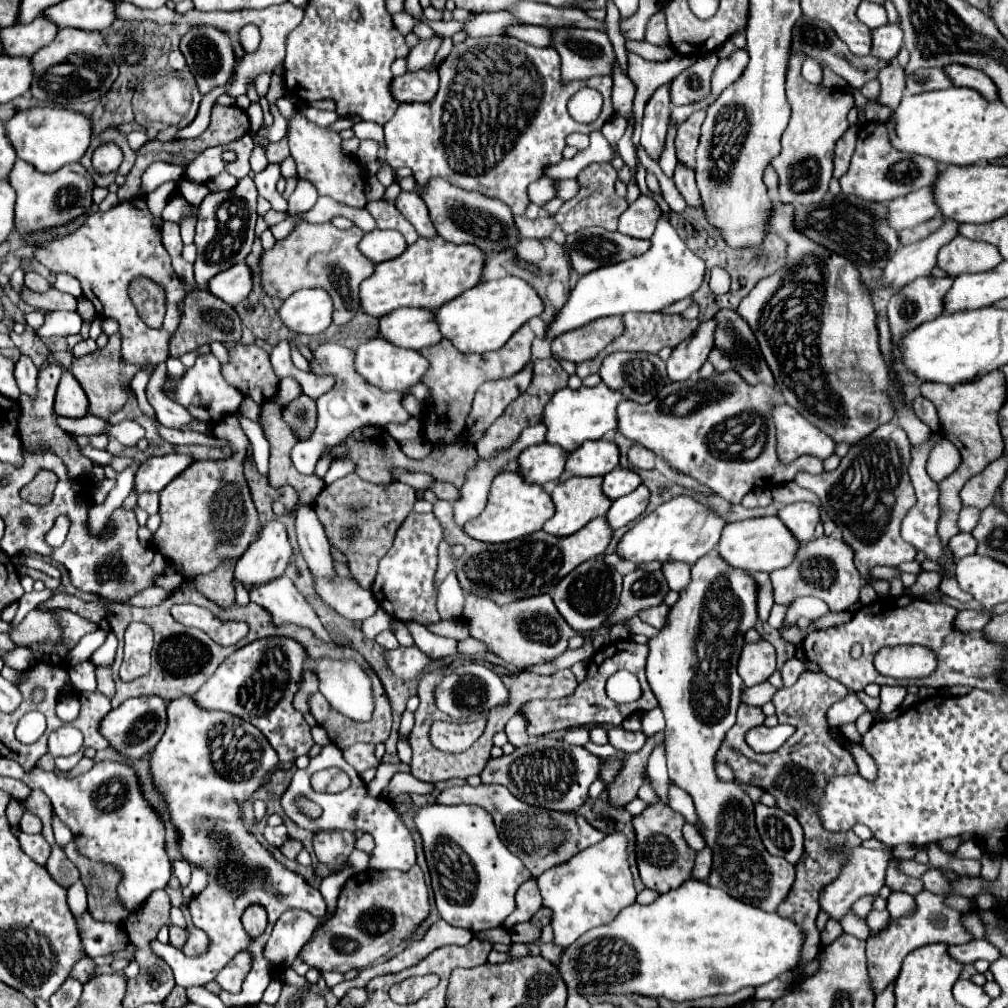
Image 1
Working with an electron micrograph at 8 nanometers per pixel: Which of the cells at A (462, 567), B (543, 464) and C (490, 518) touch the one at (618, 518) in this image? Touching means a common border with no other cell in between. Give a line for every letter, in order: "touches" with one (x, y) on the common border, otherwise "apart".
A: touches (609, 523)
B: apart
C: apart

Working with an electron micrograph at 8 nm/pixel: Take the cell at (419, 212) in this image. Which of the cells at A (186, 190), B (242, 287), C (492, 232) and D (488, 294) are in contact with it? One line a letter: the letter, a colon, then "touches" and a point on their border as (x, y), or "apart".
A: apart
B: apart
C: touches (429, 215)
D: apart

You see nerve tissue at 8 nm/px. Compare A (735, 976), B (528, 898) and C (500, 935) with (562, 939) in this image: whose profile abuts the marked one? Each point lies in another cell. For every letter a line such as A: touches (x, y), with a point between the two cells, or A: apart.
A: touches (599, 926)
B: touches (539, 891)
C: apart

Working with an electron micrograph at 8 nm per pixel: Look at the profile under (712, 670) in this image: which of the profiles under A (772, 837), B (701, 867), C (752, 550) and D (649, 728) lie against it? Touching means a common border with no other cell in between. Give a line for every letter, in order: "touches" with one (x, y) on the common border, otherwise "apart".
A: touches (763, 842)
B: touches (711, 862)
C: touches (732, 564)
D: touches (664, 717)

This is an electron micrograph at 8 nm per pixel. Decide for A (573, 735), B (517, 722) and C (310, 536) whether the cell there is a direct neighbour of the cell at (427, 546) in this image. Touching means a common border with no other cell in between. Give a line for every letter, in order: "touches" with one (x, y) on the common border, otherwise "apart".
A: apart
B: apart
C: apart

